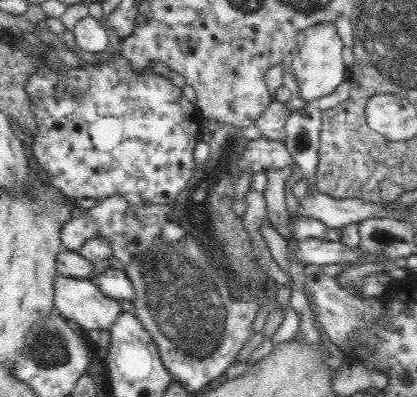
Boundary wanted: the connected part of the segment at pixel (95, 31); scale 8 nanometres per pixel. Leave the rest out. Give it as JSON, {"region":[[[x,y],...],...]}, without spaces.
{"region":[[[92,16],[79,19],[73,27],[77,47],[88,53],[98,53],[108,47],[108,33],[99,20]]]}

